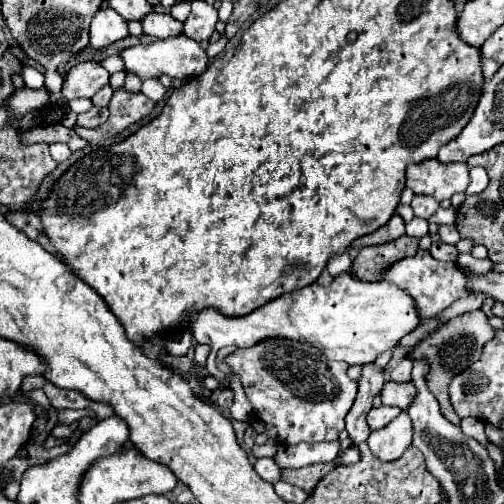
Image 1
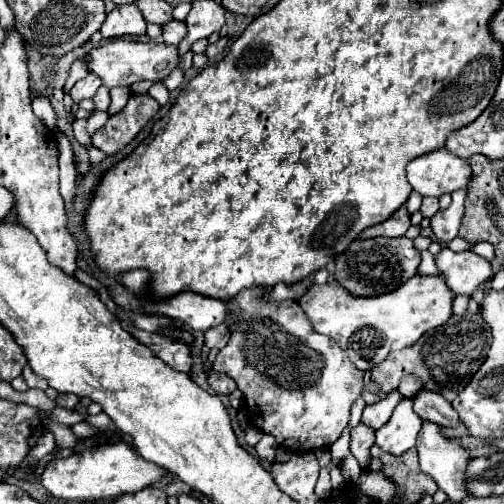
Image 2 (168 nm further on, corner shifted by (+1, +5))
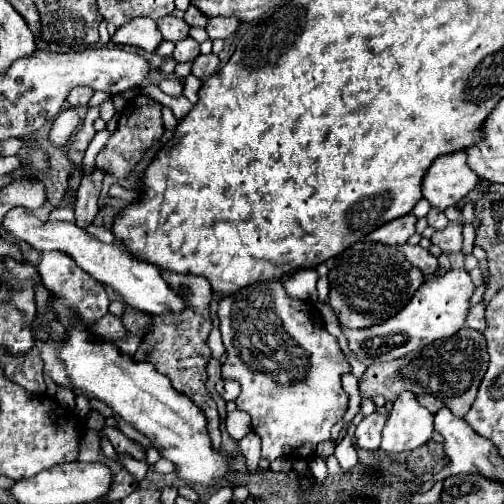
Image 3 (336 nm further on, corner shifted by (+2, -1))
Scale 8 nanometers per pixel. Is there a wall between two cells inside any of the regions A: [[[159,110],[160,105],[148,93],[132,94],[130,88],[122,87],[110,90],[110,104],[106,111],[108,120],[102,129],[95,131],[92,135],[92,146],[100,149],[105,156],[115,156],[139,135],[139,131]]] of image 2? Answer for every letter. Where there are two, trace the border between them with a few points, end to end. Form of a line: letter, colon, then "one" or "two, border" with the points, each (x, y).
A: two, border (132, 94), (116, 114), (108, 117)

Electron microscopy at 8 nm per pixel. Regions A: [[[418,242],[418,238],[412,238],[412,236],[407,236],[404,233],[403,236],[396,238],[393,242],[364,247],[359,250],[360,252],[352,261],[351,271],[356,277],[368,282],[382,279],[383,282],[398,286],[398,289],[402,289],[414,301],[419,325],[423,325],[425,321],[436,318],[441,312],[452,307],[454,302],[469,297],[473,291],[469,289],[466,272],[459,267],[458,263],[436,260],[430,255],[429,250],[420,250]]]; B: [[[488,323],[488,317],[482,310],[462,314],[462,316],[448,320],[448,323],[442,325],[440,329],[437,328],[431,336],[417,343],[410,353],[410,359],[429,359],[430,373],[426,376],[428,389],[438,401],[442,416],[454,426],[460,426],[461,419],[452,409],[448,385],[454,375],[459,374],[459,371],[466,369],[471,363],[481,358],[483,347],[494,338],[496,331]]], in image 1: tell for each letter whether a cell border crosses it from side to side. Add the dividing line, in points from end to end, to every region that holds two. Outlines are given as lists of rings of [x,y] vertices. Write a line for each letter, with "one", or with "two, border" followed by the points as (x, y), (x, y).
A: two, border (419, 249), (412, 254), (393, 261), (378, 276), (379, 278)
B: one

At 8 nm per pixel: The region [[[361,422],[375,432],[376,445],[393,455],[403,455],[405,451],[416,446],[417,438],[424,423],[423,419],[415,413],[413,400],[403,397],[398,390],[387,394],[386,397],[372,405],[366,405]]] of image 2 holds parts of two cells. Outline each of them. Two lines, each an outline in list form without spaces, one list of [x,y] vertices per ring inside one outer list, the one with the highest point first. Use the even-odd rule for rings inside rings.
[[[395,390],[395,392],[387,394],[380,401],[372,405],[366,405],[361,422],[373,429],[373,432],[376,432],[377,429],[383,427],[389,421],[397,402],[401,402],[402,397],[403,395]]]
[[[402,397],[389,421],[375,432],[375,443],[383,451],[403,455],[405,451],[416,446],[423,423],[423,419],[415,413],[413,400]]]

